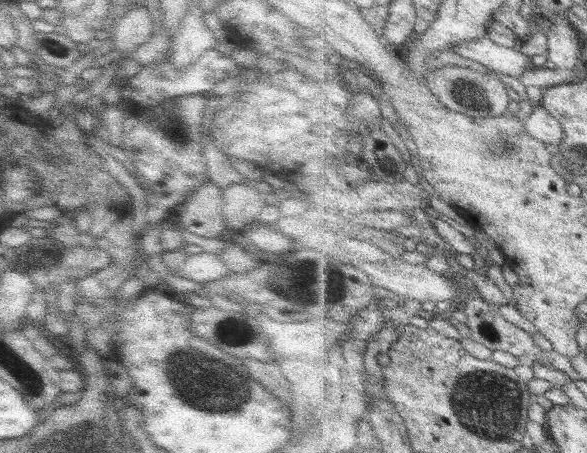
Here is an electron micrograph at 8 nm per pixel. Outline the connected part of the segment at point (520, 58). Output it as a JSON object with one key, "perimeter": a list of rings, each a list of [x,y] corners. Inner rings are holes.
{"perimeter":[[[489,36],[478,41],[462,43],[451,49],[491,68],[507,80],[512,78],[520,80],[520,77],[533,66],[531,57],[521,50],[520,44],[516,47],[505,47],[494,43]]]}

